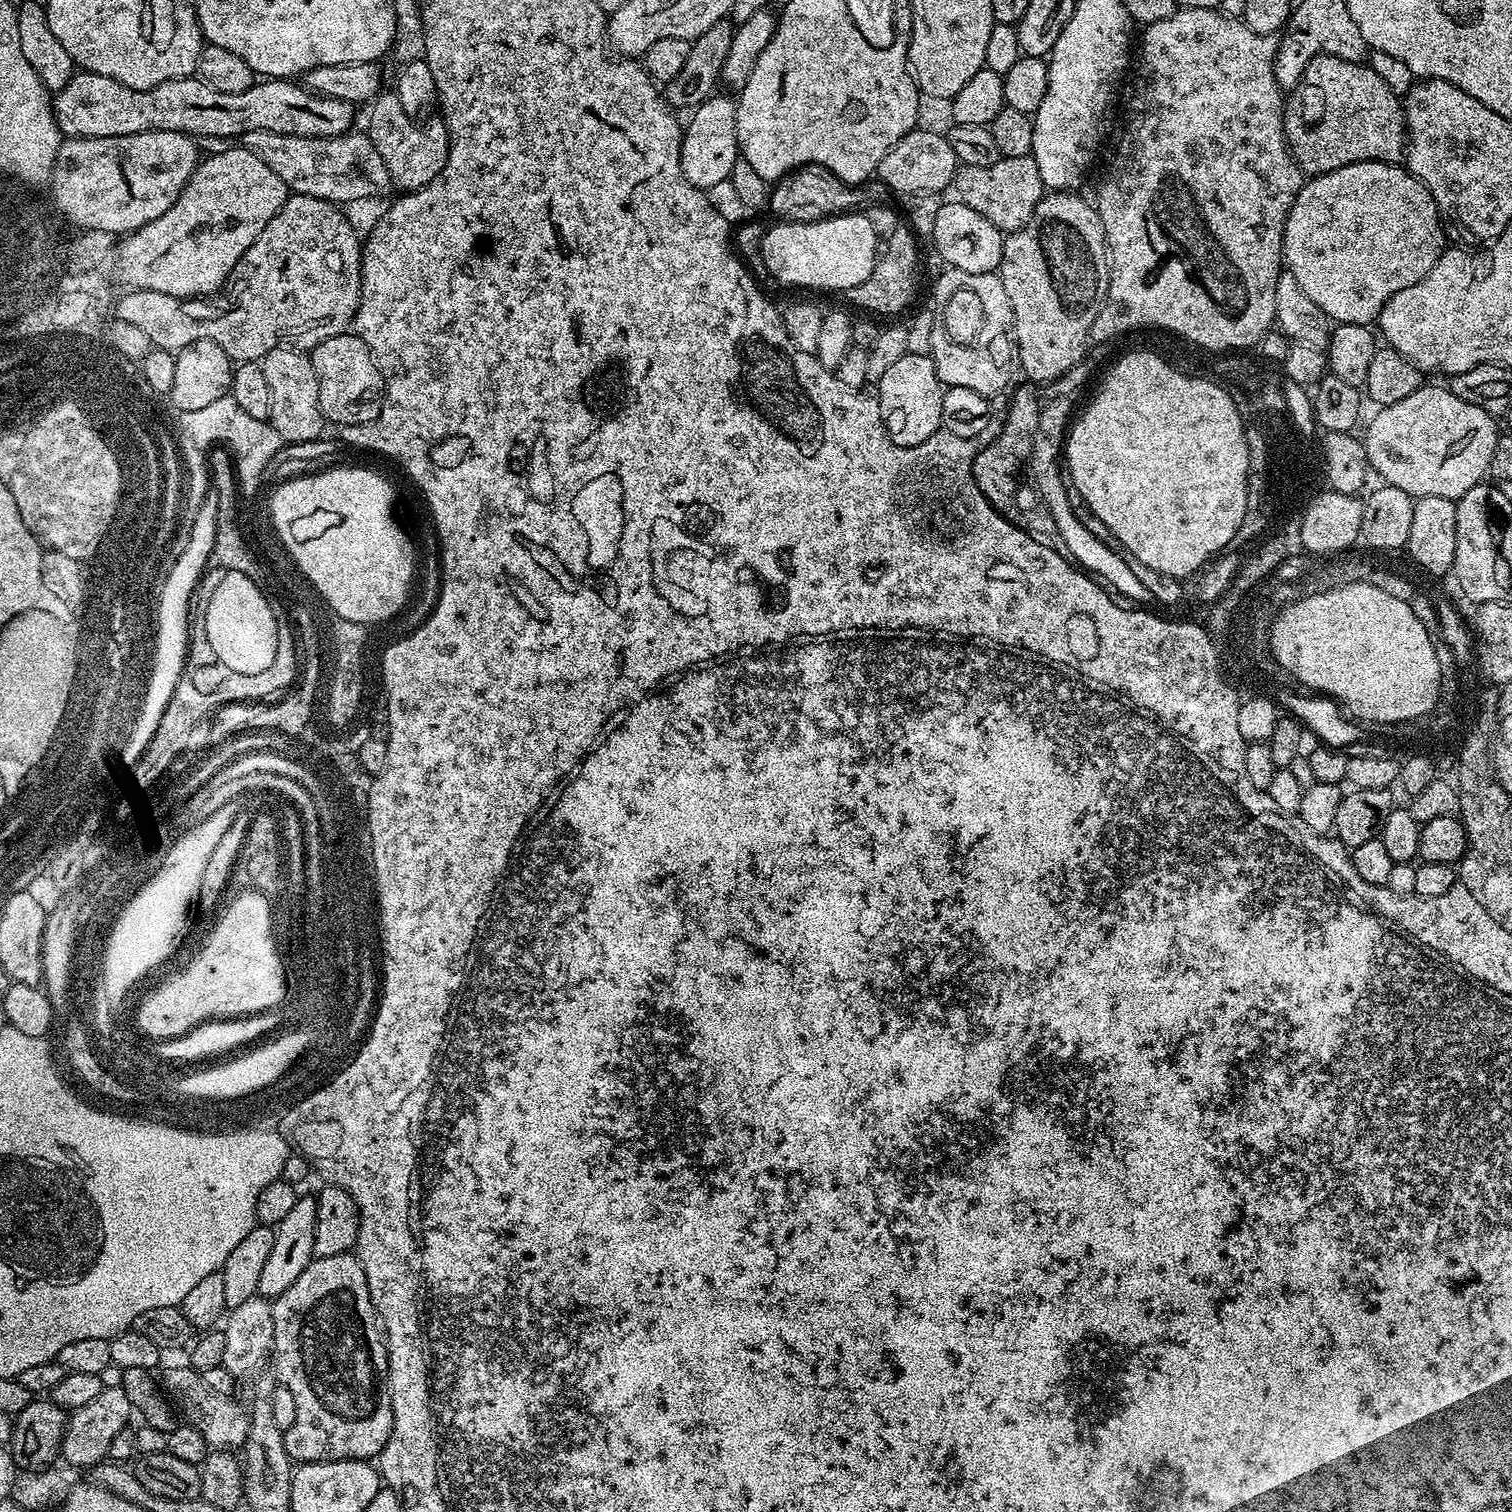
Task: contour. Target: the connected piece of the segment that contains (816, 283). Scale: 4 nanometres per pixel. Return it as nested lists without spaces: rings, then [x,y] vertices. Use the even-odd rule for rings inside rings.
[[[832,214],[827,218],[816,218],[813,224],[776,224],[773,228],[769,227],[764,233],[764,241],[760,243],[760,254],[762,257],[763,267],[768,267],[768,272],[776,280],[781,280],[784,284],[797,284],[800,288],[841,288],[847,290],[849,288],[857,288],[862,282],[866,282],[868,275],[872,273],[872,267],[878,259],[878,248],[876,245],[878,239],[874,232],[874,228],[868,221],[867,215],[852,216],[856,214]]]

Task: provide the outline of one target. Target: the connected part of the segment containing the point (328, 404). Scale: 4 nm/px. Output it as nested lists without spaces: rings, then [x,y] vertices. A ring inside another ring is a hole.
[[[351,331],[339,332],[337,336],[325,335],[323,339],[310,352],[314,374],[318,378],[320,413],[329,425],[371,424],[380,417],[384,380],[366,342]]]

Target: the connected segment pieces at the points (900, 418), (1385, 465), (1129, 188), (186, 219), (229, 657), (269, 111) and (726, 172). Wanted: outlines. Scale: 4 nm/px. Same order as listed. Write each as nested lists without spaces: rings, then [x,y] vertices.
[[[905,354],[890,366],[878,381],[880,417],[888,436],[898,446],[918,446],[942,428],[942,398],[945,385],[940,383],[931,356]]]
[[[1431,382],[1425,383],[1410,398],[1402,402],[1386,404],[1375,409],[1368,429],[1362,435],[1369,469],[1381,476],[1383,483],[1404,490],[1413,498],[1433,496],[1458,501],[1474,485],[1488,476],[1488,466],[1501,438],[1501,429],[1496,429],[1497,417],[1491,416],[1480,406],[1474,406],[1452,393],[1451,387],[1439,388]]]
[[[1180,8],[1174,14],[1170,14],[1170,18],[1162,18],[1153,24],[1147,25],[1143,32],[1144,37],[1140,40],[1140,61],[1136,64],[1137,80],[1133,82],[1132,89],[1128,92],[1128,101],[1124,104],[1125,110],[1128,111],[1124,116],[1125,128],[1116,136],[1116,145],[1113,146],[1112,153],[1108,156],[1108,165],[1104,168],[1104,177],[1101,178],[1100,185],[1096,188],[1096,200],[1094,199],[1096,213],[1099,214],[1100,221],[1104,227],[1104,240],[1108,243],[1110,267],[1108,269],[1108,299],[1100,307],[1100,313],[1094,318],[1091,339],[1095,343],[1097,340],[1098,343],[1104,344],[1107,340],[1112,340],[1115,336],[1120,336],[1123,332],[1130,331],[1131,328],[1165,328],[1168,332],[1177,332],[1178,335],[1185,336],[1190,343],[1197,344],[1200,348],[1209,348],[1212,354],[1224,354],[1229,350],[1251,349],[1251,344],[1254,344],[1254,346],[1259,345],[1264,336],[1276,324],[1275,304],[1277,300],[1275,288],[1279,284],[1284,262],[1284,227],[1286,226],[1286,218],[1292,209],[1292,203],[1296,201],[1296,196],[1306,183],[1304,173],[1300,171],[1299,166],[1296,165],[1291,152],[1288,150],[1287,144],[1284,143],[1282,92],[1280,96],[1280,88],[1276,85],[1276,76],[1272,73],[1272,59],[1277,59],[1278,56],[1277,37],[1275,35],[1255,36],[1245,26],[1243,19],[1233,18],[1231,15],[1214,8]]]
[[[226,146],[221,152],[205,155],[193,170],[192,177],[186,182],[182,194],[174,202],[174,206],[170,206],[170,210],[166,210],[166,214],[162,214],[119,237],[120,245],[116,248],[116,264],[120,267],[120,276],[128,283],[129,289],[158,290],[158,294],[170,294],[181,302],[193,298],[211,297],[227,285],[228,275],[234,270],[234,266],[240,261],[242,254],[250,248],[258,238],[258,234],[262,234],[262,230],[266,230],[266,222],[270,222],[270,218],[274,218],[274,214],[278,214],[278,210],[287,202],[289,195],[290,189],[287,184],[282,182],[282,178],[278,178],[278,174],[274,174],[274,170],[270,170],[270,166],[266,166],[266,162],[262,162],[262,158],[258,158],[258,154],[254,154],[248,148]]]
[[[236,572],[224,580],[224,584],[214,584],[211,589],[212,597],[208,600],[208,610],[206,609],[206,621],[208,623],[208,640],[215,659],[226,668],[231,668],[238,675],[261,674],[262,670],[271,666],[274,649],[274,638],[278,634],[278,626],[273,623],[275,612],[272,609],[273,601],[266,598],[264,588],[260,586],[252,587],[252,584],[245,580],[244,576]]]
[[[80,70],[73,75],[71,82],[61,90],[61,92],[55,93],[54,96],[54,111],[57,115],[56,117],[56,125],[60,127],[61,133],[65,137],[71,138],[74,136],[125,136],[126,134],[138,134],[139,132],[187,132],[189,136],[193,138],[203,138],[205,136],[218,136],[221,138],[229,138],[228,136],[236,136],[236,138],[243,137],[245,132],[273,132],[274,134],[286,134],[287,136],[301,136],[302,138],[326,138],[327,136],[343,136],[351,131],[353,131],[354,124],[352,124],[352,119],[355,118],[356,112],[354,109],[353,101],[351,100],[339,100],[334,96],[323,96],[320,92],[310,92],[307,88],[304,87],[303,83],[297,82],[292,78],[264,78],[259,82],[254,83],[250,86],[250,90],[242,90],[242,94],[226,94],[222,90],[218,90],[213,86],[213,84],[209,84],[207,80],[203,78],[197,78],[195,75],[184,76],[180,80],[171,80],[170,82],[164,82],[159,84],[158,86],[151,88],[150,90],[130,90],[130,86],[122,86],[122,82],[114,82],[114,78],[106,78],[105,76],[99,76],[96,72],[89,72],[87,70]]]
[[[720,96],[704,101],[695,109],[692,121],[686,124],[680,142],[682,174],[695,188],[707,190],[717,182],[729,179],[734,162],[740,156],[740,143],[736,129],[736,100]]]

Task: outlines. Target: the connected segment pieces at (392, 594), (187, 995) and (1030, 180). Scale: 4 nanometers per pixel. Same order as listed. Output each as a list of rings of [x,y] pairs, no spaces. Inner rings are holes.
[[[339,466],[332,476],[320,476],[320,480],[281,483],[272,493],[276,497],[278,534],[284,535],[295,560],[300,560],[310,582],[318,585],[318,590],[323,591],[334,610],[346,620],[363,626],[380,626],[380,616],[388,616],[388,611],[396,608],[398,601],[405,600],[406,578],[417,571],[412,544],[392,505],[391,486],[368,468]]]
[[[260,890],[237,891],[235,895],[217,918],[216,925],[209,930],[208,937],[201,942],[200,949],[189,958],[188,965],[170,973],[157,988],[150,989],[141,998],[140,1004],[135,1005],[134,1011],[140,1016],[139,1025],[149,1041],[186,1036],[204,1021],[248,1017],[272,1010],[276,994],[270,988],[270,984],[274,986],[274,980],[270,982],[270,978],[276,978],[276,950],[270,932],[268,904],[260,898]]]
[[[1031,155],[961,163],[956,169],[955,188],[960,195],[957,196],[959,203],[970,206],[970,210],[978,210],[982,218],[994,222],[994,226],[1005,234],[1018,231],[1031,218],[1034,206],[1038,206],[1046,194],[1042,174],[1038,174],[1036,160]]]

